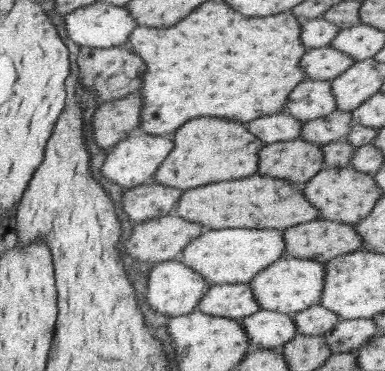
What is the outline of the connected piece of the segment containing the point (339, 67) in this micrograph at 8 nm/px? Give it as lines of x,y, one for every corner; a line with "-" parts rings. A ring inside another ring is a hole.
331,45
308,49
301,57
300,67
306,72
306,79
333,80
343,74
355,61

